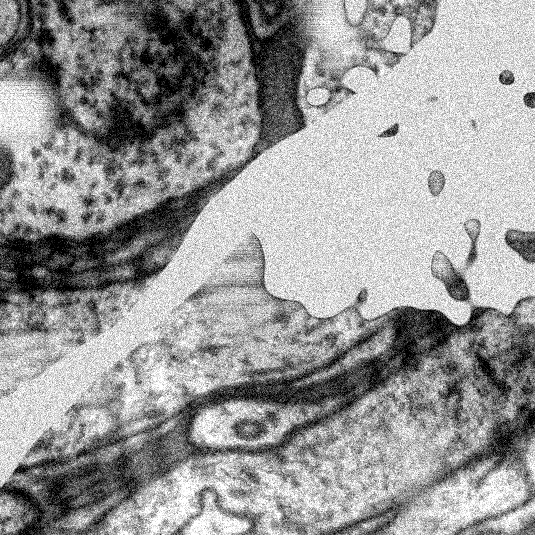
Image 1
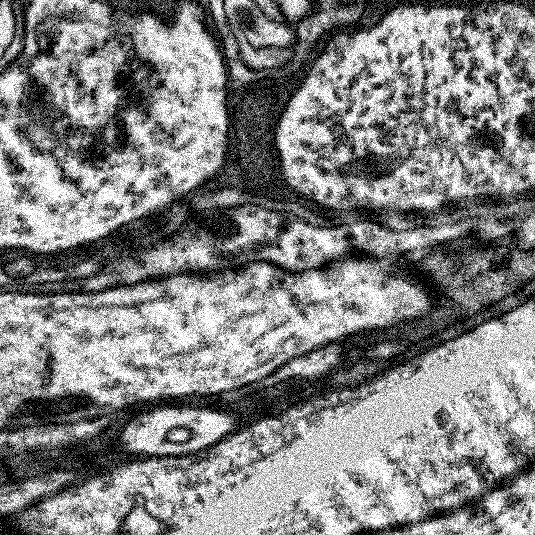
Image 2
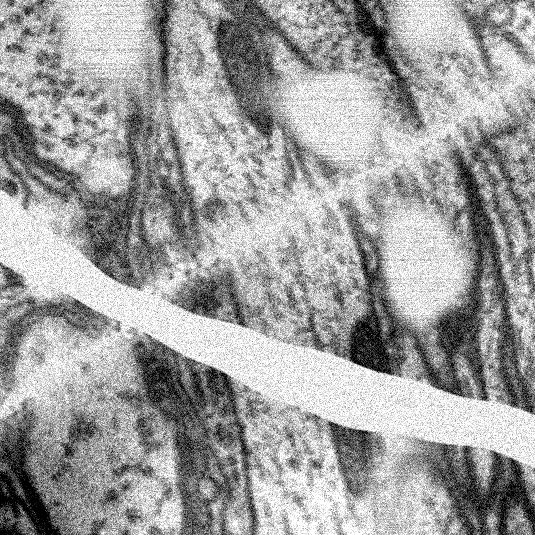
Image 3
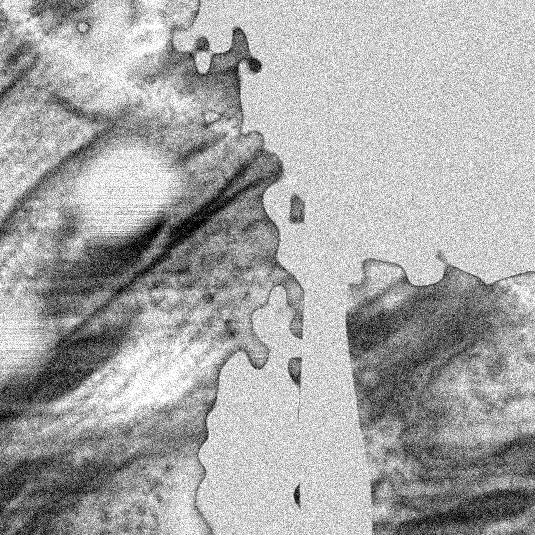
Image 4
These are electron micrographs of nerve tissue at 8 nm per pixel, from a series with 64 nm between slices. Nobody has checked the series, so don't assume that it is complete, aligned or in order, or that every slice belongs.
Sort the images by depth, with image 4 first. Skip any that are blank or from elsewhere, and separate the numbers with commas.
4, 3, 2, 1

